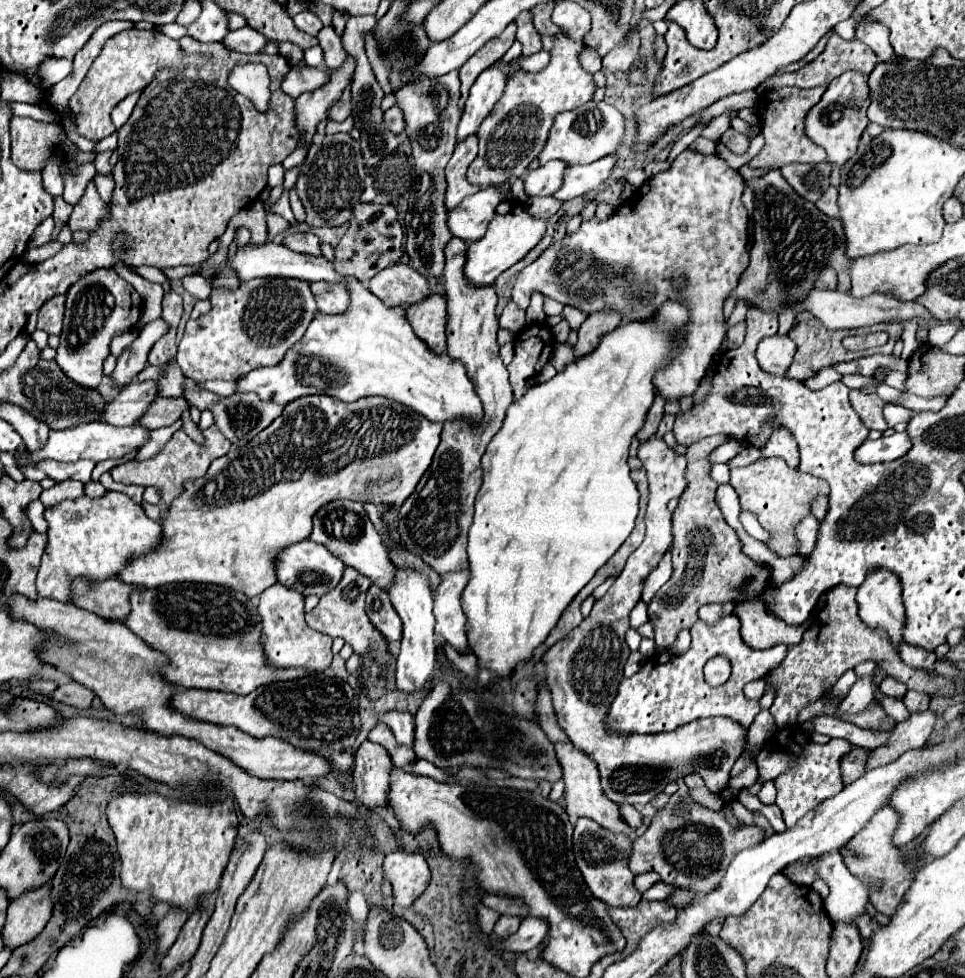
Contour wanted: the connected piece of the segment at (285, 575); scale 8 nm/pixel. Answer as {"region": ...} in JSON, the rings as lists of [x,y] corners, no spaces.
{"region":[[[304,540],[304,542],[298,542],[296,546],[288,546],[288,550],[284,550],[284,554],[280,554],[280,560],[276,566],[278,582],[300,592],[302,596],[328,594],[332,588],[338,586],[338,582],[342,580],[342,574],[344,574],[344,562],[340,558],[336,558],[334,554],[330,554],[328,548],[324,548],[312,540]]]}

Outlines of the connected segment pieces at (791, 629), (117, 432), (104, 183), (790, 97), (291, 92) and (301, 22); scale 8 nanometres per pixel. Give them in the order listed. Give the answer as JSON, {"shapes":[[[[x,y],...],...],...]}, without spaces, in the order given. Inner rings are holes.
{"shapes":[[[[761,597],[751,598],[737,603],[734,612],[740,618],[740,634],[742,634],[742,640],[750,648],[770,648],[774,644],[794,644],[794,642],[800,642],[804,630],[808,628],[808,624],[804,624],[804,626],[788,626],[788,624],[772,618],[766,612],[766,607]]],[[[92,422],[88,426],[76,426],[72,430],[52,430],[50,432],[50,440],[46,442],[44,450],[40,452],[32,452],[30,458],[34,462],[44,460],[44,458],[52,458],[52,460],[62,460],[62,462],[76,462],[78,458],[88,458],[94,462],[102,462],[108,458],[122,458],[134,450],[140,450],[142,446],[146,446],[146,442],[150,440],[152,430],[146,426],[110,426],[108,422]]],[[[96,176],[94,178],[94,182],[96,182],[96,188],[98,188],[98,194],[102,196],[102,200],[108,204],[108,202],[112,202],[112,192],[114,192],[114,180],[112,180],[112,176]]],[[[826,86],[802,90],[802,88],[779,88],[770,92],[760,102],[760,116],[762,116],[762,132],[766,138],[766,146],[758,156],[750,160],[750,168],[782,168],[790,162],[810,162],[818,164],[826,160],[826,152],[822,146],[816,146],[804,134],[804,114],[822,98]]],[[[300,68],[300,70],[290,70],[282,82],[282,90],[288,92],[288,96],[298,98],[304,92],[314,92],[320,86],[324,86],[329,81],[330,76],[324,74],[320,68]]],[[[311,12],[295,15],[292,19],[299,30],[312,36],[317,36],[318,32],[324,27],[322,21]]]]}

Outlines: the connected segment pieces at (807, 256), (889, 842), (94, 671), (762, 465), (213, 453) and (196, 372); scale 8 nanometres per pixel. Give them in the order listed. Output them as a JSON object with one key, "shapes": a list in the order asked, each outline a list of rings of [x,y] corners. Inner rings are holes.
{"shapes":[[[[770,170],[770,172],[766,172],[764,176],[760,176],[760,178],[752,178],[750,180],[750,188],[754,190],[754,244],[752,244],[752,250],[750,250],[750,266],[744,270],[744,274],[740,276],[740,284],[734,288],[734,292],[730,294],[730,298],[724,302],[724,316],[726,318],[730,318],[730,314],[732,314],[732,310],[736,308],[736,302],[738,300],[744,300],[744,302],[748,302],[748,298],[750,298],[750,304],[748,304],[748,308],[756,308],[756,310],[768,310],[768,312],[782,312],[782,310],[794,310],[796,308],[796,304],[798,302],[802,302],[810,292],[812,292],[812,288],[814,288],[814,282],[816,282],[816,278],[820,276],[820,272],[824,270],[824,268],[834,268],[836,270],[836,274],[838,274],[838,278],[840,278],[840,290],[848,290],[848,288],[844,288],[844,280],[850,280],[850,266],[852,266],[852,258],[848,258],[846,256],[846,236],[844,236],[844,226],[842,226],[842,222],[838,220],[838,218],[830,218],[830,216],[826,216],[824,212],[820,212],[818,208],[816,208],[816,204],[812,204],[812,202],[808,202],[808,200],[804,200],[804,198],[800,198],[790,186],[788,186],[788,182],[784,182],[784,178],[782,178],[782,174],[778,172],[778,170]]],[[[884,806],[884,810],[874,814],[872,820],[868,822],[868,826],[864,826],[864,830],[860,830],[860,834],[856,834],[856,838],[852,838],[852,842],[846,844],[850,848],[850,852],[844,852],[844,862],[846,862],[848,870],[852,870],[852,874],[860,874],[862,878],[884,878],[884,882],[888,882],[888,886],[884,890],[880,890],[880,894],[876,894],[876,898],[872,898],[874,908],[886,916],[896,914],[896,908],[902,904],[904,894],[908,892],[908,888],[912,886],[912,882],[918,874],[918,864],[912,862],[910,858],[904,858],[902,848],[894,844],[894,832],[896,832],[898,824],[900,824],[900,814],[894,808]]],[[[16,598],[12,606],[8,606],[14,618],[24,618],[34,626],[44,626],[44,630],[52,630],[64,636],[62,642],[44,646],[44,660],[56,666],[58,670],[70,674],[76,682],[94,690],[100,702],[112,710],[114,714],[130,714],[136,712],[150,732],[162,736],[184,736],[190,740],[202,742],[206,748],[226,756],[236,766],[246,770],[256,778],[282,778],[282,780],[304,780],[306,776],[326,776],[328,762],[324,758],[316,758],[316,754],[304,754],[304,750],[292,750],[280,738],[252,738],[242,730],[218,726],[212,722],[198,722],[194,718],[186,718],[182,712],[170,706],[170,700],[176,692],[176,686],[164,680],[162,668],[168,662],[164,654],[146,646],[140,636],[136,636],[126,624],[120,620],[104,620],[94,612],[82,610],[74,604],[64,604],[48,598],[38,598],[36,602],[28,602],[26,598]]],[[[760,458],[744,468],[732,470],[732,486],[740,496],[742,508],[752,510],[762,528],[770,532],[770,540],[766,546],[778,554],[780,558],[794,556],[798,552],[798,538],[796,538],[796,526],[812,514],[812,502],[818,496],[828,496],[828,482],[822,478],[814,478],[808,474],[802,474],[798,470],[792,470],[782,458]]],[[[216,426],[204,430],[204,436],[206,436],[206,444],[198,446],[196,442],[192,442],[192,438],[184,430],[178,430],[158,456],[154,456],[150,460],[144,460],[144,462],[134,462],[134,460],[124,462],[124,464],[112,468],[112,478],[116,482],[122,482],[122,484],[148,484],[148,486],[154,486],[160,492],[162,500],[164,500],[164,508],[168,508],[180,496],[180,492],[184,490],[184,482],[204,476],[208,466],[212,464],[212,460],[228,454],[230,448],[232,448],[232,444],[220,434],[220,430]]],[[[254,278],[240,284],[236,290],[216,292],[210,302],[212,310],[208,314],[198,320],[188,320],[184,338],[178,344],[176,364],[184,376],[192,380],[236,380],[258,366],[274,366],[284,358],[288,346],[302,338],[310,318],[318,312],[308,282],[296,278]]]]}

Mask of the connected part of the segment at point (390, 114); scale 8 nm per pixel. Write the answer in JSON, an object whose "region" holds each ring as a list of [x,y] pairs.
{"region":[[[392,106],[390,110],[384,112],[384,128],[388,128],[392,134],[404,132],[404,118],[402,118],[398,106]]]}

